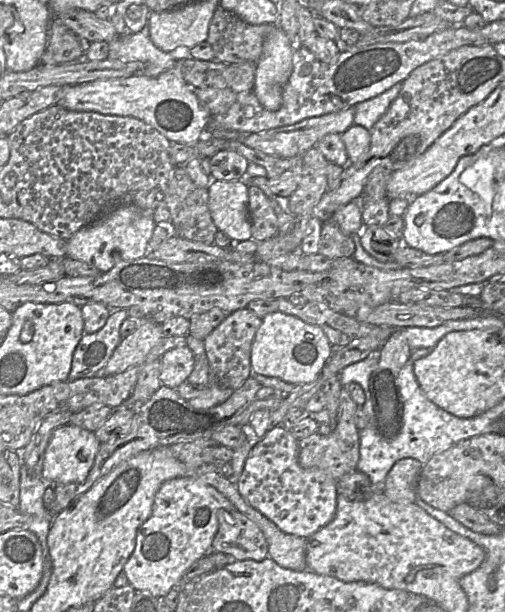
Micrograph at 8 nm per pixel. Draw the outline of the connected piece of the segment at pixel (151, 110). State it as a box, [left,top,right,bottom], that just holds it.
[57,51,211,144]

